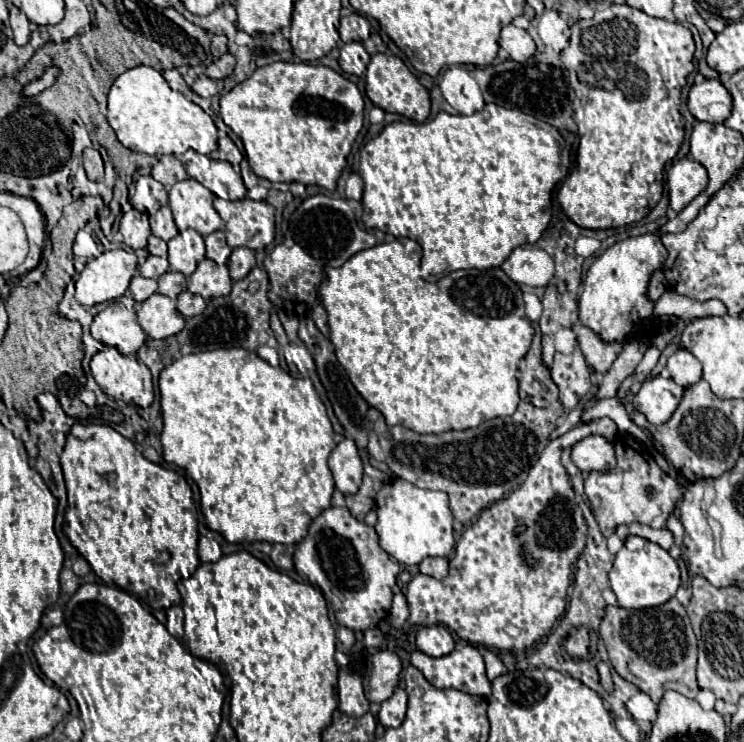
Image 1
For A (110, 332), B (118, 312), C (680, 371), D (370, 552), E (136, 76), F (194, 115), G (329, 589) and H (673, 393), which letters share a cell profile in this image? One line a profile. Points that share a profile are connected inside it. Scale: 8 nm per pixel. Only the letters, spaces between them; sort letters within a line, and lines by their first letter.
A B
C
D G
E F
H

